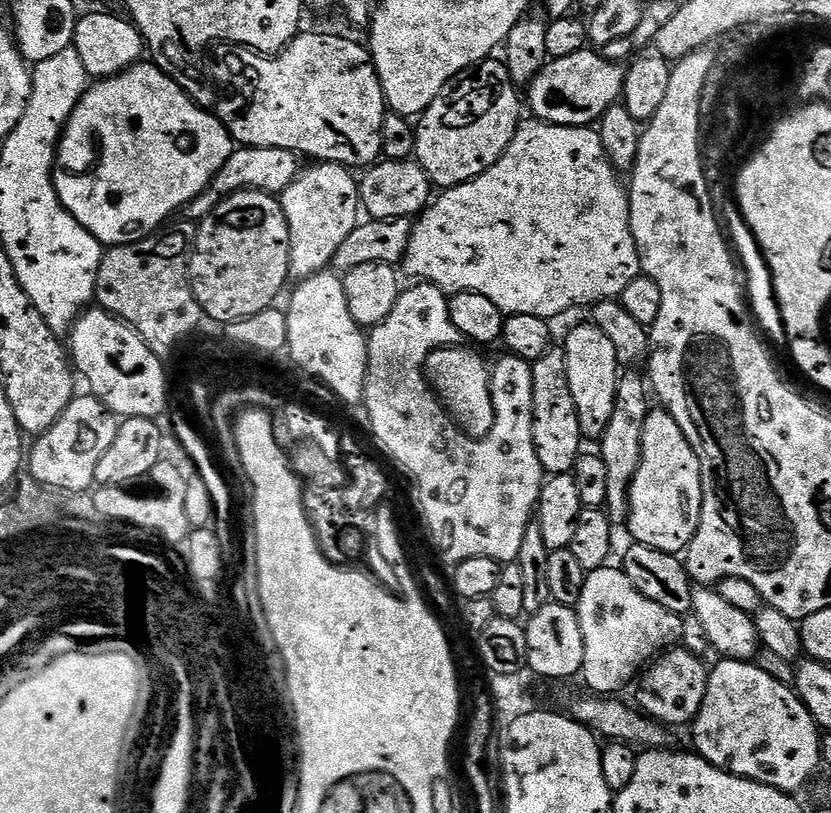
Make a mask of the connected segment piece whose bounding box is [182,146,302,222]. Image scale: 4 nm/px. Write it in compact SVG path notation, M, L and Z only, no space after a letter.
M237 147L230 154L230 158L226 158L222 170L218 170L218 174L208 183L204 192L198 194L189 204L184 205L183 219L188 222L206 219L227 196L232 196L235 192L271 192L273 194L285 192L295 182L301 171L301 157L290 150Z

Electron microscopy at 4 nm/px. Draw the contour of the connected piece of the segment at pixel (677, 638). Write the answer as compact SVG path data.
M605 566L587 573L578 605L582 622L582 638L586 642L586 658L582 680L596 694L616 694L619 688L635 681L646 665L661 652L679 645L683 638L683 619L666 606L650 602L630 582L619 567Z

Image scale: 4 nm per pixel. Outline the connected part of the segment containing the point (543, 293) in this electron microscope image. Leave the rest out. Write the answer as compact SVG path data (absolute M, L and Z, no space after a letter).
M524 118L518 127L510 146L478 178L468 180L464 184L459 184L453 188L445 188L429 203L428 207L420 213L415 221L412 237L408 243L408 249L402 261L402 272L405 277L413 276L411 279L416 282L433 284L438 286L445 294L455 294L458 292L477 292L486 294L494 306L505 316L514 314L534 314L534 318L555 321L555 316L560 316L563 312L568 312L571 308L576 308L579 304L595 306L604 300L616 300L634 278L641 276L640 255L634 242L634 234L630 226L630 206L628 205L628 188L622 181L621 173L610 162L606 150L602 146L602 138L595 127L575 128L574 126L558 126L557 124L547 124L544 120L535 118Z

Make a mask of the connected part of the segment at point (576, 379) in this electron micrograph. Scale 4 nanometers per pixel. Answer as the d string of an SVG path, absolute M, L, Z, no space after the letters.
M595 323L580 324L568 337L562 341L564 357L566 358L566 374L570 374L570 394L574 394L574 406L578 406L578 426L585 438L598 438L610 426L610 414L614 414L616 401L616 381L622 375L622 365L618 362L618 354L614 342L602 334Z

